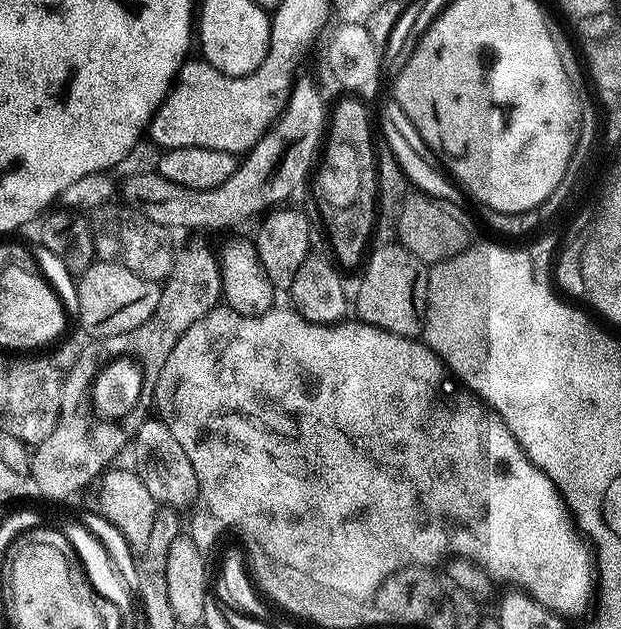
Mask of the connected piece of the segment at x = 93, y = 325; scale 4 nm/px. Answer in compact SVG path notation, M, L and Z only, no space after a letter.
M96 261L91 264L89 270L82 272L78 276L79 279L79 323L88 331L88 336L94 337L96 339L113 337L117 333L129 333L129 329L137 329L138 327L143 326L144 323L148 323L151 319L155 318L155 311L160 307L164 302L163 293L158 282L153 280L146 280L145 277L141 277L134 271L125 268L124 265L121 265L119 262L114 263L105 263Z

